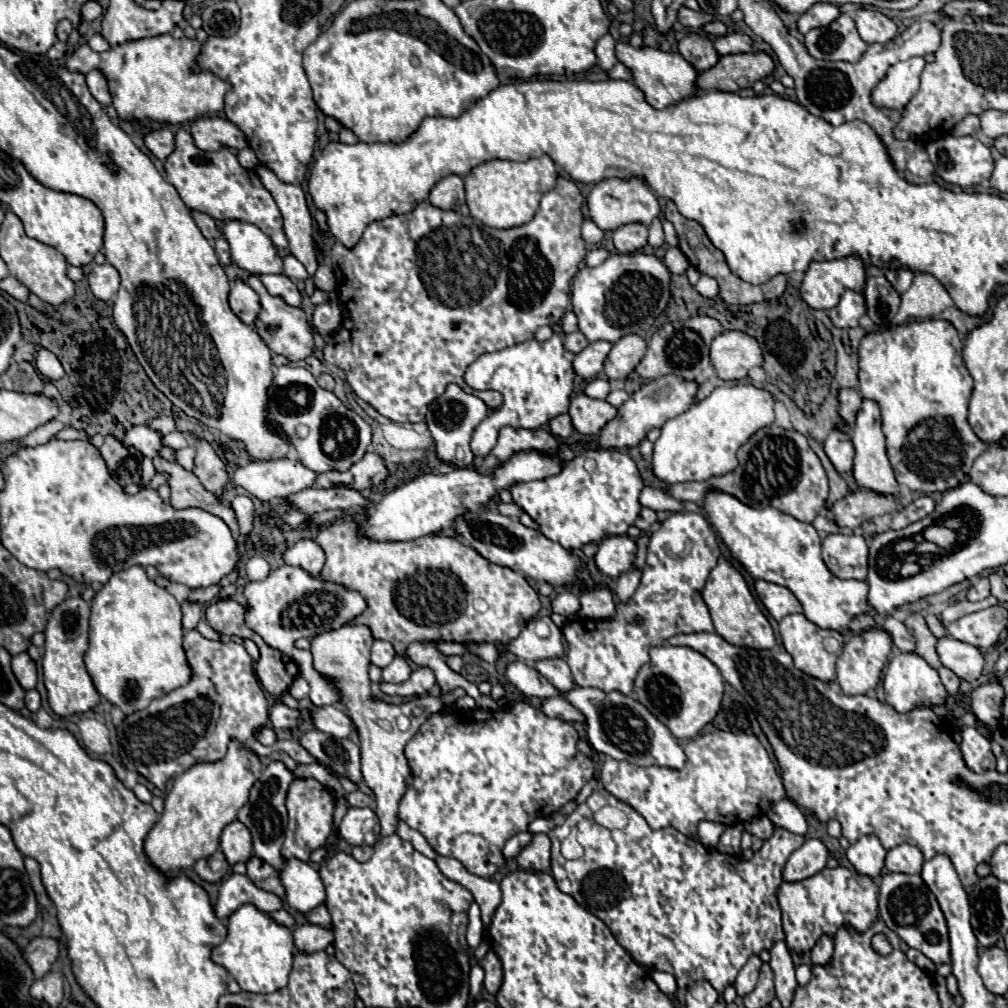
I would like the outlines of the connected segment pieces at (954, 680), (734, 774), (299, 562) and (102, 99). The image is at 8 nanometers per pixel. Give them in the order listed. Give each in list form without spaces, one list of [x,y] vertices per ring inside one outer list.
[[[941,666],[937,672],[939,672],[939,676],[941,676],[941,682],[943,682],[945,690],[947,690],[951,696],[955,696],[955,694],[959,692],[959,678],[957,678],[957,674],[955,674],[953,670],[945,668],[945,666]]]
[[[723,730],[701,734],[685,744],[685,754],[687,754],[687,762],[685,762],[685,768],[681,770],[671,770],[671,768],[661,768],[661,766],[645,768],[645,766],[629,764],[627,760],[607,758],[601,764],[599,780],[607,792],[611,792],[621,802],[633,806],[653,830],[673,826],[685,836],[695,834],[697,824],[701,820],[721,822],[725,826],[737,824],[737,822],[749,822],[753,816],[765,814],[771,804],[785,798],[781,776],[777,774],[767,750],[761,746],[761,742],[754,734],[745,734],[745,732],[733,734],[733,732]]]
[[[301,540],[295,546],[291,546],[285,552],[285,562],[297,568],[303,568],[311,576],[319,576],[321,568],[325,564],[325,554],[323,550],[313,542],[313,540]]]
[[[93,70],[87,74],[87,86],[93,94],[93,98],[101,104],[101,106],[107,106],[111,104],[111,92],[109,92],[109,84],[105,80],[105,74],[101,70]]]

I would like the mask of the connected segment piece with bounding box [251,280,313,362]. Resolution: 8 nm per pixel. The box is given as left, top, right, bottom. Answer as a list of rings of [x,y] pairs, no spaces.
[[[251,280],[251,286],[259,292],[261,296],[261,312],[255,320],[255,330],[259,332],[259,336],[267,342],[267,346],[275,352],[275,354],[281,354],[285,356],[289,362],[299,362],[307,356],[313,354],[313,332],[311,332],[311,326],[305,318],[305,312],[301,308],[293,308],[289,304],[285,304],[281,298],[277,296],[271,296],[263,286],[261,282],[257,280]]]

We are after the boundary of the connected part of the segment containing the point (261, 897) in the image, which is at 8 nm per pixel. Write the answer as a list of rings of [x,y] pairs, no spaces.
[[[231,874],[219,888],[215,914],[219,920],[227,920],[243,904],[253,904],[261,912],[273,912],[283,906],[279,896],[257,888],[247,876]]]

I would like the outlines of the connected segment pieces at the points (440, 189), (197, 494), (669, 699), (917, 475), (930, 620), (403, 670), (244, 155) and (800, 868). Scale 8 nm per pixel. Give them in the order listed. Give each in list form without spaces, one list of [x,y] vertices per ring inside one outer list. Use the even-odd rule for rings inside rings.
[[[451,174],[439,180],[429,194],[429,202],[443,210],[459,210],[459,206],[465,202],[463,178],[457,174]]]
[[[161,456],[153,458],[153,464],[157,468],[157,472],[163,472],[169,476],[167,484],[171,488],[171,500],[169,504],[177,510],[183,508],[201,508],[205,512],[211,512],[215,516],[219,516],[229,528],[231,532],[237,536],[237,518],[231,506],[219,502],[211,492],[203,490],[201,482],[195,478],[193,472],[185,470],[183,466],[179,466],[177,462],[165,460]]]
[[[655,646],[649,650],[651,662],[641,668],[635,678],[635,692],[675,738],[693,738],[707,726],[721,708],[723,676],[719,668],[693,648],[685,646]]]
[[[925,320],[895,326],[885,332],[873,332],[867,334],[859,346],[859,390],[863,398],[879,402],[887,456],[895,478],[915,492],[945,492],[965,482],[975,458],[987,450],[987,444],[973,434],[967,422],[973,378],[963,364],[961,352],[963,342],[957,330],[945,320]]]
[[[925,614],[925,620],[927,620],[927,626],[929,626],[929,630],[933,632],[933,636],[935,638],[941,638],[941,636],[947,636],[947,630],[945,630],[945,626],[941,624],[941,620],[935,616],[935,614]]]
[[[397,656],[387,668],[383,668],[383,680],[393,684],[403,684],[411,676],[411,668],[403,656]]]
[[[251,148],[239,150],[239,152],[237,152],[237,160],[239,160],[239,164],[241,164],[243,168],[249,168],[249,170],[259,164],[259,160],[257,160],[257,156],[255,156],[255,152],[253,152]]]
[[[815,838],[805,840],[803,846],[797,848],[785,862],[783,880],[799,882],[799,880],[805,880],[805,878],[817,874],[819,870],[825,868],[827,856],[829,856],[829,852],[821,840],[815,840]]]

